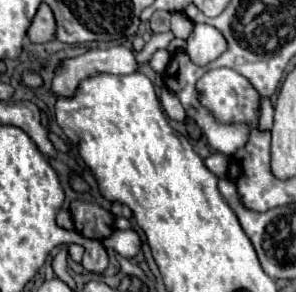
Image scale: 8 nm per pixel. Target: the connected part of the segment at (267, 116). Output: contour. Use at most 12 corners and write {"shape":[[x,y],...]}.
{"shape":[[269,98],[261,100],[259,129],[270,131],[274,109]]}

